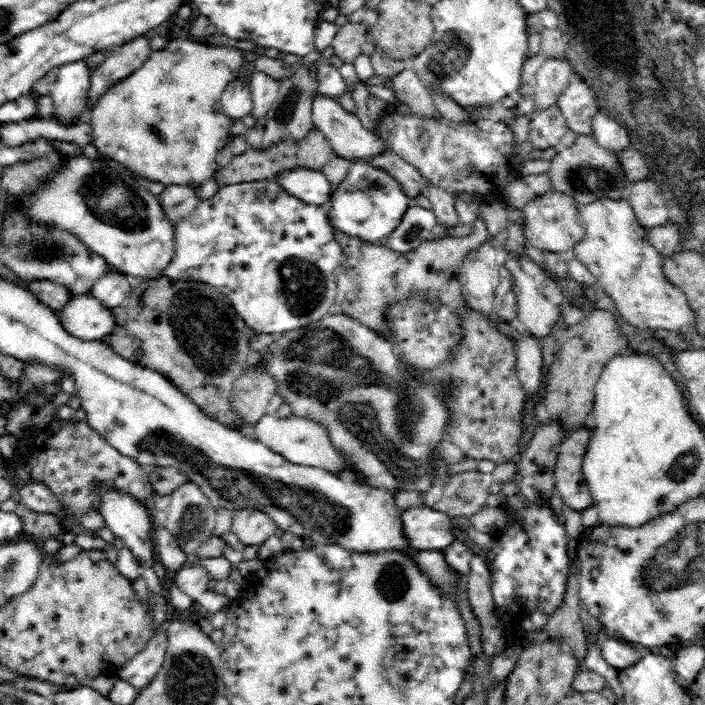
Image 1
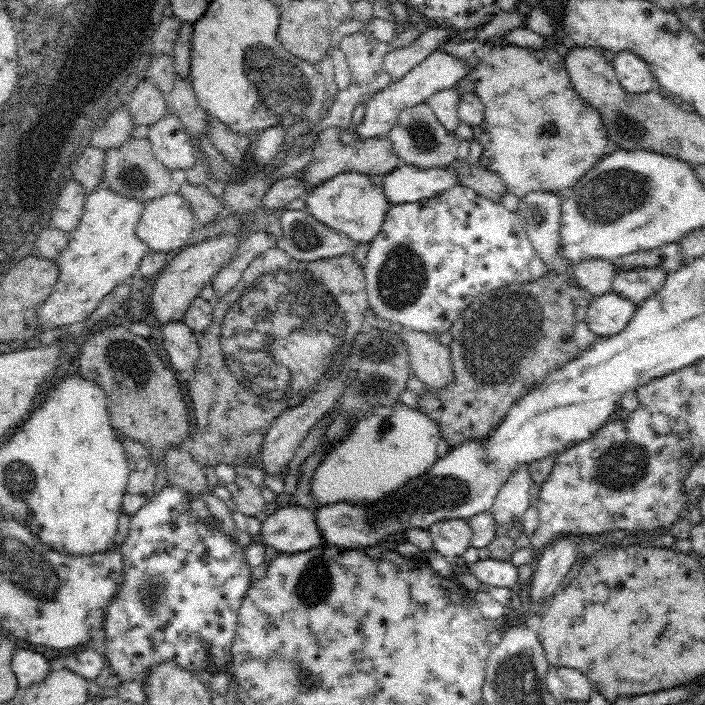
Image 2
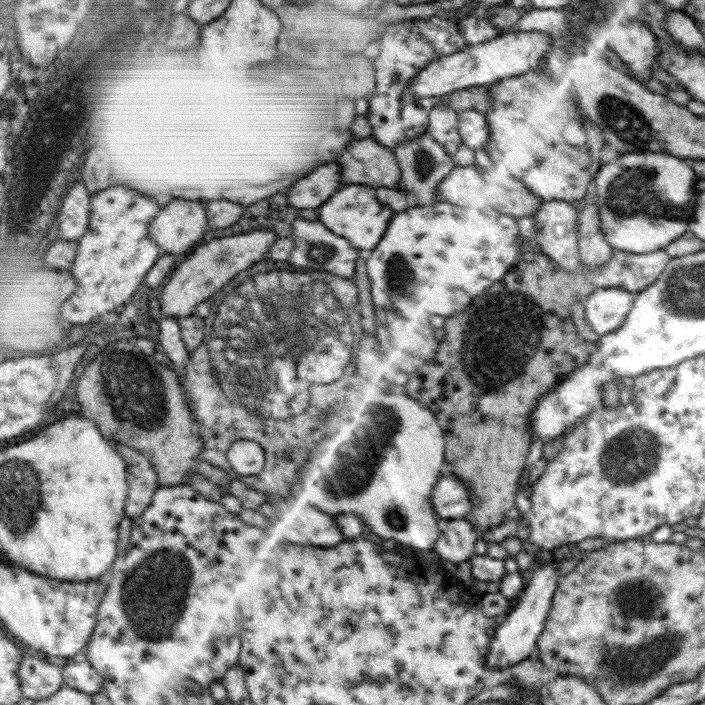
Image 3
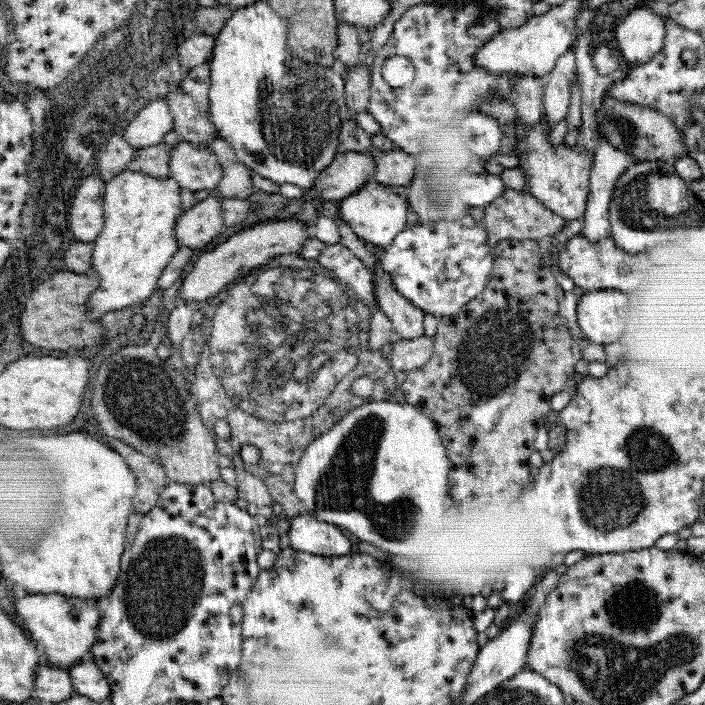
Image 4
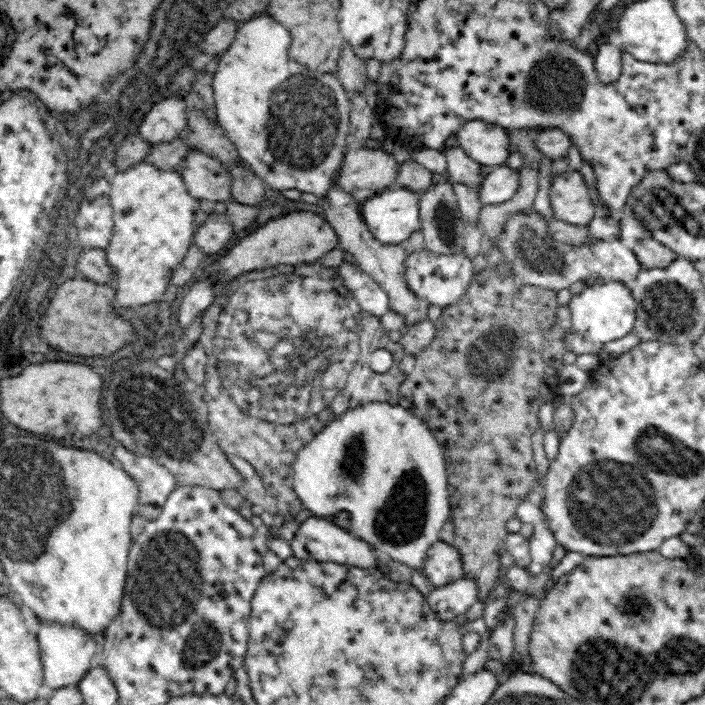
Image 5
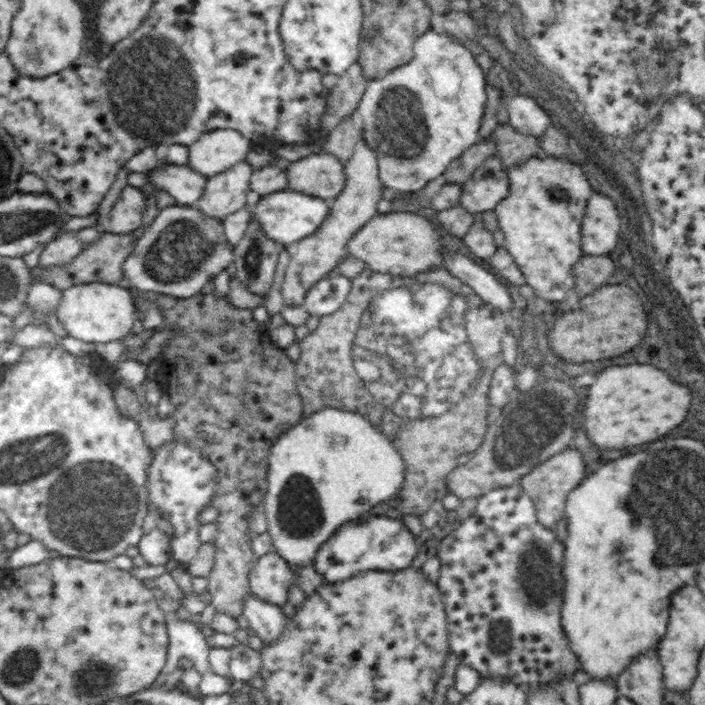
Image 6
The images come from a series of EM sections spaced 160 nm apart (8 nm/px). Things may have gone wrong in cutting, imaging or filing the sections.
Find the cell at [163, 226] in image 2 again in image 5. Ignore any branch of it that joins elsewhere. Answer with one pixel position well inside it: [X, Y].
[212, 237]

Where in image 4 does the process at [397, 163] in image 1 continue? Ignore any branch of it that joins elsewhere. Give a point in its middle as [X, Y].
[395, 169]

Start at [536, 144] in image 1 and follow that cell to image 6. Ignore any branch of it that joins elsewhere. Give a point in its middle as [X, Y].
[487, 185]

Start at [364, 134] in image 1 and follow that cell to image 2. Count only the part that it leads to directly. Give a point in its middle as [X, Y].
[440, 72]

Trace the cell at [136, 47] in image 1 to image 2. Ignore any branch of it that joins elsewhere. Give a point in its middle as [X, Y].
[651, 122]

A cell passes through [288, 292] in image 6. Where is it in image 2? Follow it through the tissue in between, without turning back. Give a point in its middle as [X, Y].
[429, 360]

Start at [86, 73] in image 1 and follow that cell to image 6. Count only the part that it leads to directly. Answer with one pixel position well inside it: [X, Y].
[46, 35]

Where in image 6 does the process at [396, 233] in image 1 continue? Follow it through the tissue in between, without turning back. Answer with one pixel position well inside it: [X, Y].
[329, 294]

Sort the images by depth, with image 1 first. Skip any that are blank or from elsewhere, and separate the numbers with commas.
1, 2, 3, 4, 5, 6

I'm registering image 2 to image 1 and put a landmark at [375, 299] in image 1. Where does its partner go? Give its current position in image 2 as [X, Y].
[329, 299]

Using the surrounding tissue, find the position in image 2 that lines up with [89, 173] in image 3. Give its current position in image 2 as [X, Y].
[92, 168]

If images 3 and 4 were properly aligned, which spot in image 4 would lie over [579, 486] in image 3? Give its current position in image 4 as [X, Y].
[576, 491]

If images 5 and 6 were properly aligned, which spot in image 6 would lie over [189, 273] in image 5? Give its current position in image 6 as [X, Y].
[515, 273]

